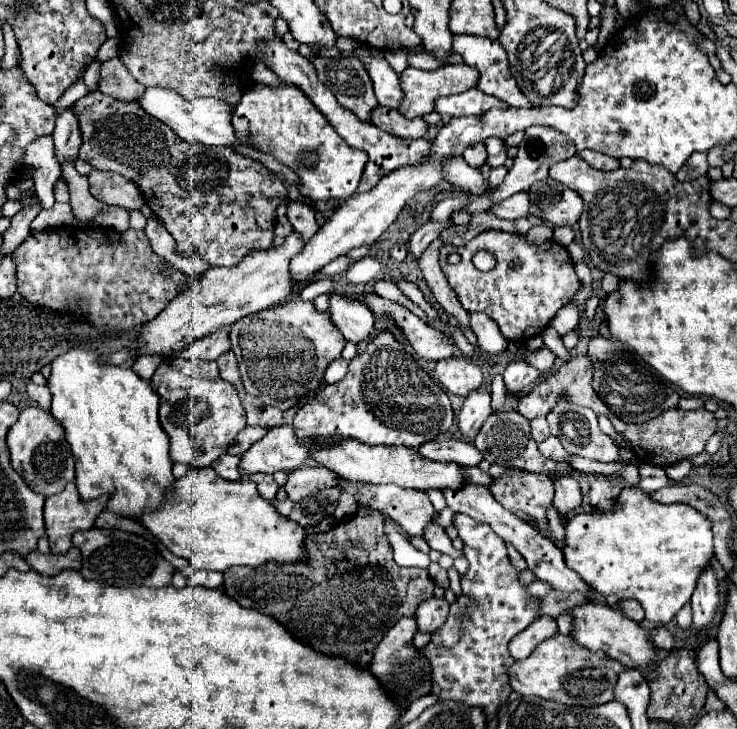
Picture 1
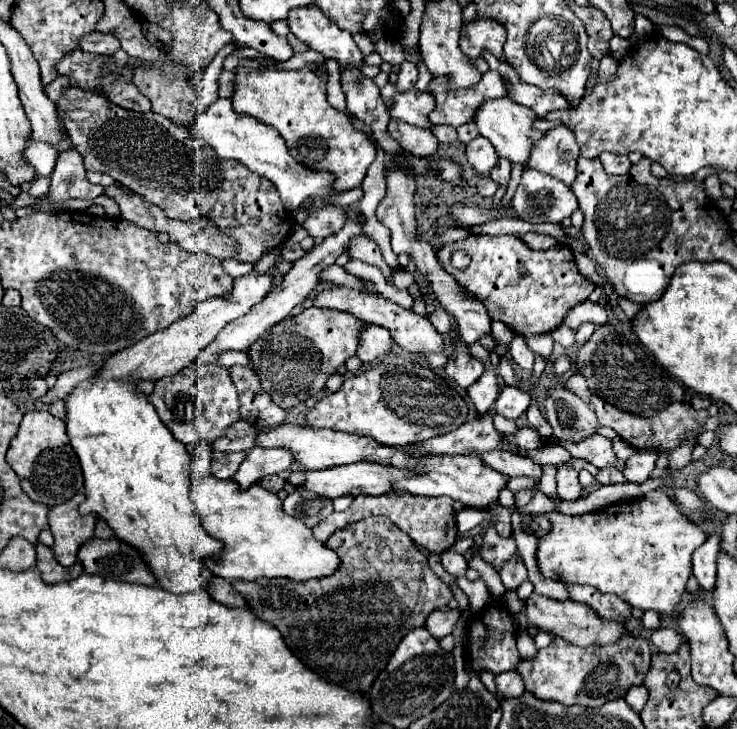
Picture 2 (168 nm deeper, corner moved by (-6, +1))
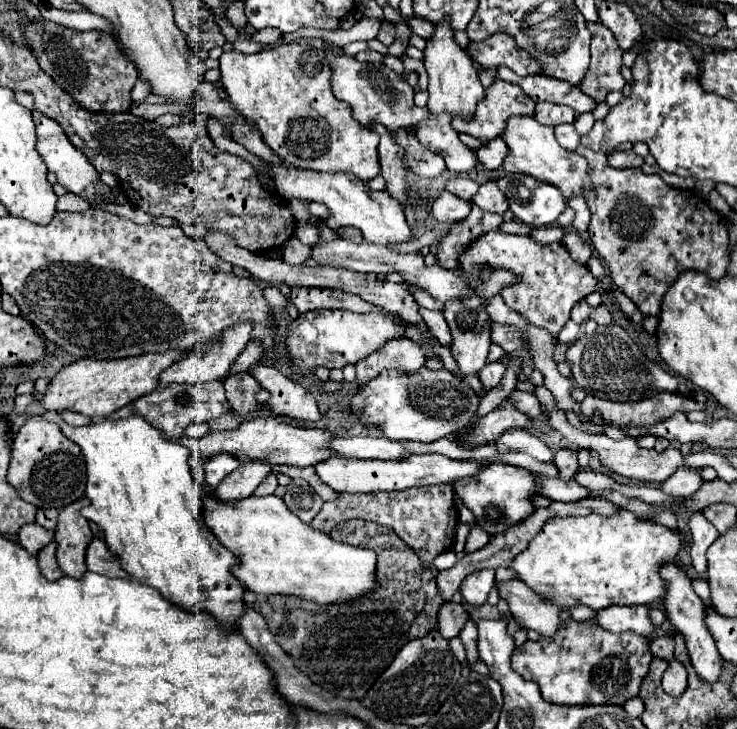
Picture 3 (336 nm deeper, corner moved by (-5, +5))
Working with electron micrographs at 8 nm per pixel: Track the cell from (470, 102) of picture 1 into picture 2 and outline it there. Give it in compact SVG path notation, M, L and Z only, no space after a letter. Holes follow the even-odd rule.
M507 98L485 100L485 104L475 114L475 122L479 126L481 136L485 136L497 148L497 154L501 158L507 158L511 164L521 164L521 166L527 164L527 156L531 154L531 144L535 144L535 140L541 140L545 136L543 132L537 132L533 128L535 118L537 116L535 112L531 112L531 108L525 108Z

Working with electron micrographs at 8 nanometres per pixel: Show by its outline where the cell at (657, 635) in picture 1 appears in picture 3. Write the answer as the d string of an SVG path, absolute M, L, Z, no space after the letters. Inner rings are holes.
M662 634L662 636L658 636L658 638L654 638L654 640L650 642L650 648L652 648L652 654L654 654L654 656L662 656L662 658L672 660L674 638L668 636L668 634Z

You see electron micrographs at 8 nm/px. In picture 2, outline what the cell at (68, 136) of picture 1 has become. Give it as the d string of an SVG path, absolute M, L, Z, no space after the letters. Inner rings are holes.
M77 150L63 152L57 158L55 170L51 174L51 188L47 202L65 202L69 198L95 200L105 192L103 186L95 186L85 178L83 158Z

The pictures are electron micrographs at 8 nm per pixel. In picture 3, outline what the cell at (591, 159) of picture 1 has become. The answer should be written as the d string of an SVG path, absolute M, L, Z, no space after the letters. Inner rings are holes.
M612 152L608 154L608 164L612 168L640 168L642 166L642 158L638 154L630 152Z

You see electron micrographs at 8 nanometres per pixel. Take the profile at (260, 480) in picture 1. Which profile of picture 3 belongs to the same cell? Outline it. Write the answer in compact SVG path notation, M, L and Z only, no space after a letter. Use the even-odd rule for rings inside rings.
M268 474L260 486L254 490L256 496L268 496L268 494L274 494L274 490L278 488L278 480L276 480L276 474Z

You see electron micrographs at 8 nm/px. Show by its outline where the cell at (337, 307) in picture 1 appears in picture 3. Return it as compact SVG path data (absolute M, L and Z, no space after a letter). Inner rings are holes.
M406 336L394 338L394 340L390 338L382 348L378 348L376 352L372 352L370 356L362 358L356 364L356 378L358 378L358 384L364 384L366 380L372 380L374 376L378 376L378 372L384 368L414 372L420 366L424 366L424 352L414 340Z

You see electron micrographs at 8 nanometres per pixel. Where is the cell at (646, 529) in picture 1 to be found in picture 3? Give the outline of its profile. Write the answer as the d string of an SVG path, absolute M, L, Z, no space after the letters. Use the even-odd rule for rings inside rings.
M620 510L616 516L604 518L598 514L578 518L552 518L526 550L514 562L518 578L534 592L548 596L554 604L566 608L586 604L600 610L612 604L644 604L650 606L664 598L668 582L662 580L662 564L670 564L688 546L680 530L670 530L662 524L636 518L634 512Z

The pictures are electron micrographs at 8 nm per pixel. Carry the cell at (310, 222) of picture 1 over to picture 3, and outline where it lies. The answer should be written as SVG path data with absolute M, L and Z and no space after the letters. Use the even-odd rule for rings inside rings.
M290 238L288 244L286 244L284 250L282 250L282 258L284 258L284 262L288 262L288 264L302 264L302 262L306 262L310 256L312 256L312 248L310 248L310 246L300 246L298 240L294 240L294 238Z

